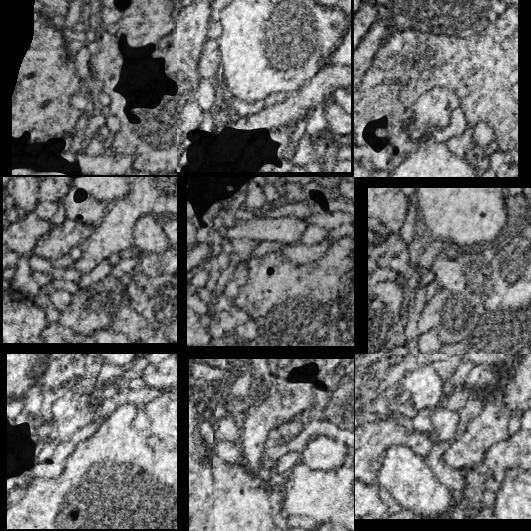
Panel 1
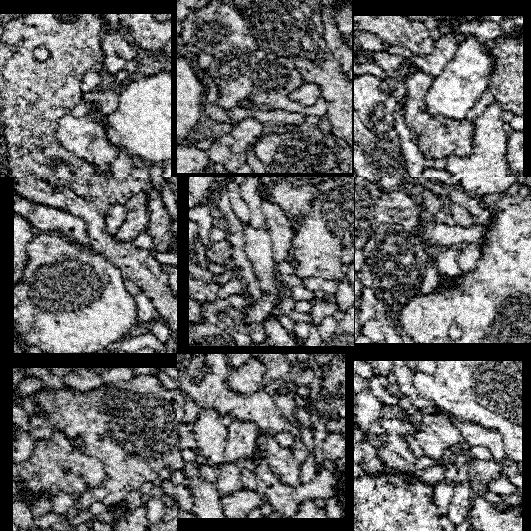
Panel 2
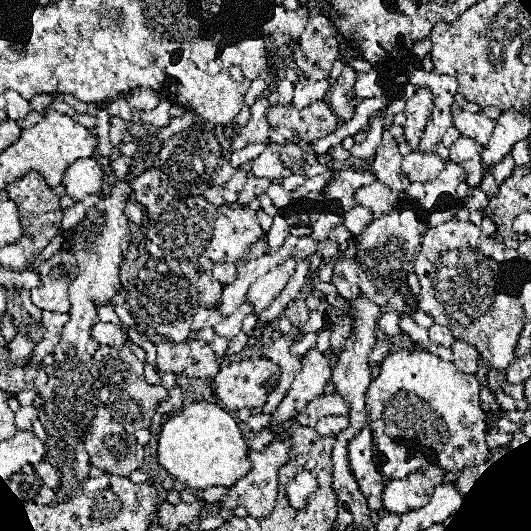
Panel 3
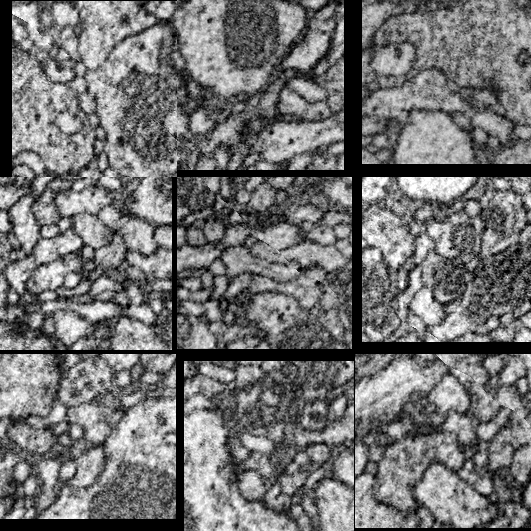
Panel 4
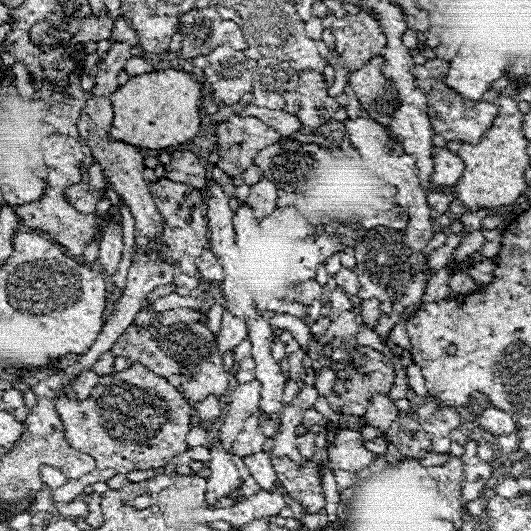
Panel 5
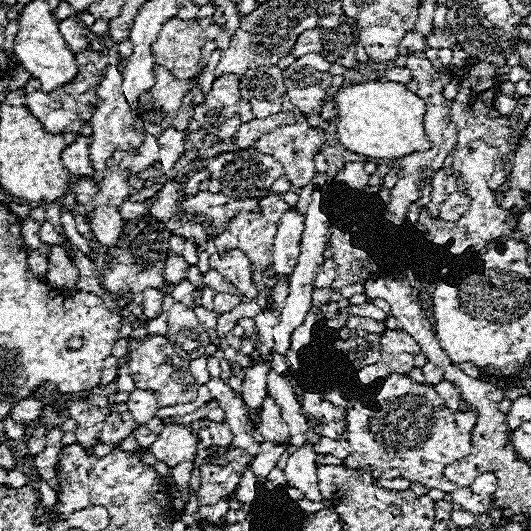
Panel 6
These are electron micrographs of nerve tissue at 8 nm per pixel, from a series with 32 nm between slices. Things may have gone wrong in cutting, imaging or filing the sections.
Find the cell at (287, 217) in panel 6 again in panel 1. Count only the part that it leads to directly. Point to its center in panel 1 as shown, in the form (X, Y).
(288, 230)

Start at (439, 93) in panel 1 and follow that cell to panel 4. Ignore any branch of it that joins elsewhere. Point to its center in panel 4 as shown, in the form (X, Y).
(428, 90)

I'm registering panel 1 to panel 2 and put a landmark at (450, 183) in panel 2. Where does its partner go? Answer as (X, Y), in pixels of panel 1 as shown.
(305, 453)

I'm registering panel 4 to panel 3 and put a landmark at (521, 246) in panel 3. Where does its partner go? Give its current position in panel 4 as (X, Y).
(88, 109)

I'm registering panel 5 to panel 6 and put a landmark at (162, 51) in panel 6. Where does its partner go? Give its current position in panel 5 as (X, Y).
(374, 42)

